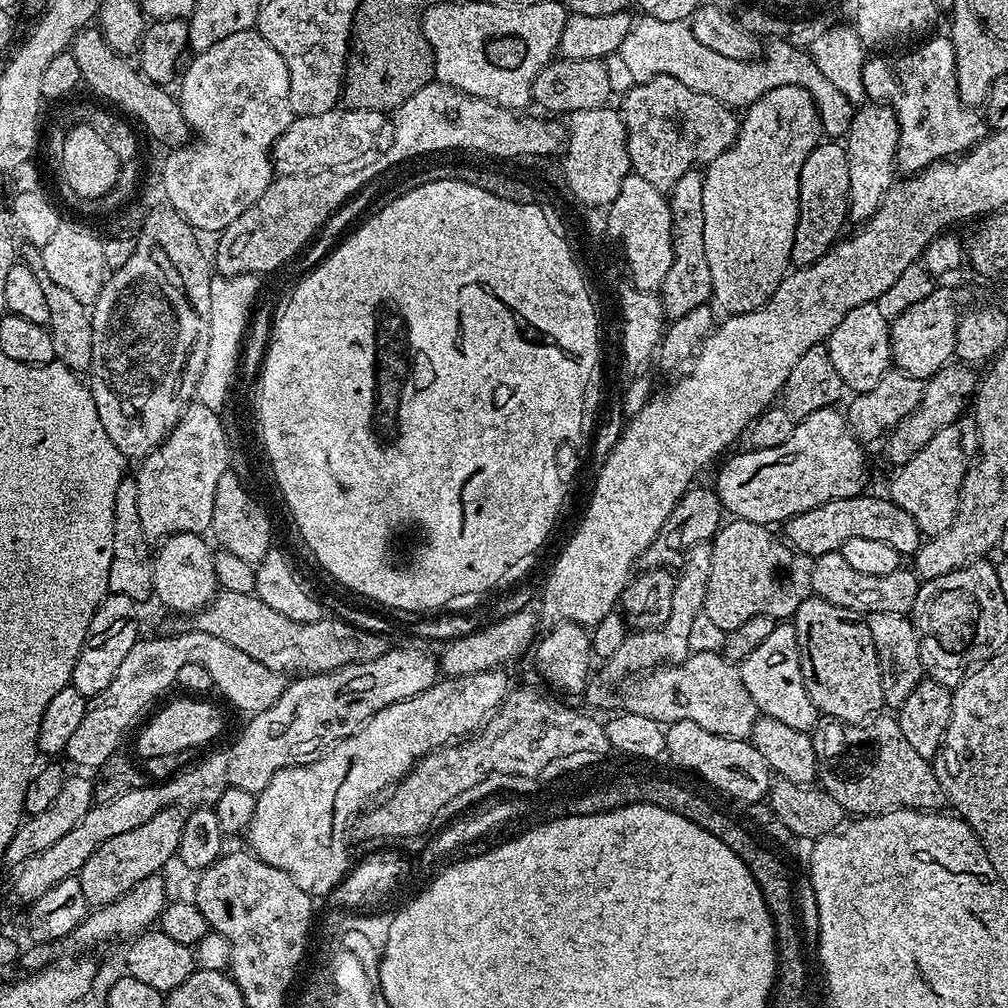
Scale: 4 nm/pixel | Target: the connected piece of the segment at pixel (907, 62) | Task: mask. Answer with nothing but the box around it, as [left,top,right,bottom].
[862,35,986,174]

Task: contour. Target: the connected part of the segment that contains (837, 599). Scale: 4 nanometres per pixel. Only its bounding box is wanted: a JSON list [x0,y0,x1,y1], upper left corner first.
[812,552,921,614]

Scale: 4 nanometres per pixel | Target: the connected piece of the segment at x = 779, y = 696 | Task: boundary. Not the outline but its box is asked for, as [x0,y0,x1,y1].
[738,623,818,732]

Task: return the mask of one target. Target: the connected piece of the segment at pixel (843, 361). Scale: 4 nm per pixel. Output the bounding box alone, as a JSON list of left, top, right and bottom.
[827,302,892,394]

